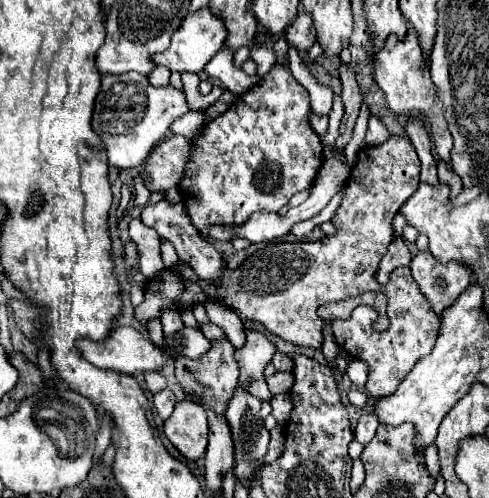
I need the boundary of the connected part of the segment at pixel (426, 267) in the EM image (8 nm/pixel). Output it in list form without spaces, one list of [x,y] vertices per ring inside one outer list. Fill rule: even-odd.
[[[430,250],[418,252],[412,258],[410,270],[436,314],[450,308],[472,282],[472,274],[464,264],[440,264]]]

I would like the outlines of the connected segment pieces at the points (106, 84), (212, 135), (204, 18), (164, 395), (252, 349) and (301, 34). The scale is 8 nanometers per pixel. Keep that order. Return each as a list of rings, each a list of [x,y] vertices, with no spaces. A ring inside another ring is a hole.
[[[126,72],[120,76],[102,76],[102,86],[96,96],[98,104],[98,124],[108,124],[108,136],[104,146],[108,152],[108,164],[118,170],[138,168],[150,154],[150,150],[166,138],[170,124],[186,114],[190,108],[186,104],[184,90],[174,86],[154,88],[148,76],[138,72]]]
[[[276,64],[260,80],[260,84],[252,86],[243,96],[238,96],[222,116],[202,128],[202,134],[192,144],[192,156],[180,182],[180,192],[184,196],[188,216],[200,232],[216,224],[240,226],[250,218],[252,212],[258,210],[278,212],[288,204],[294,192],[308,190],[314,184],[314,178],[324,162],[324,148],[318,134],[308,122],[308,112],[308,90],[294,80],[288,68]]]
[[[206,6],[202,10],[190,12],[184,18],[180,28],[172,36],[172,44],[164,52],[154,54],[152,62],[156,62],[158,66],[166,66],[172,72],[202,72],[204,66],[210,62],[210,58],[224,46],[226,36],[228,36],[228,30],[224,26],[224,20],[214,12],[210,12],[210,6]]]
[[[162,390],[162,392],[154,394],[154,406],[156,406],[160,418],[166,420],[172,414],[174,406],[176,406],[176,398],[174,398],[174,394],[170,390]]]
[[[250,328],[246,330],[246,344],[240,350],[236,350],[234,356],[240,366],[240,384],[248,384],[254,396],[270,396],[262,370],[266,364],[270,364],[274,352],[274,344],[262,332]]]
[[[298,12],[298,18],[292,22],[292,28],[286,32],[286,40],[296,46],[296,50],[308,50],[316,42],[316,30],[312,28],[312,16]]]

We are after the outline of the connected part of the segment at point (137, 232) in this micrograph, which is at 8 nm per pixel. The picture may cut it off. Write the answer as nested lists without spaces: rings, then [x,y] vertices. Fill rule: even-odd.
[[[134,218],[130,222],[130,238],[138,248],[140,256],[140,272],[150,280],[156,272],[160,272],[162,260],[160,260],[160,236],[148,226],[142,224],[140,218]]]

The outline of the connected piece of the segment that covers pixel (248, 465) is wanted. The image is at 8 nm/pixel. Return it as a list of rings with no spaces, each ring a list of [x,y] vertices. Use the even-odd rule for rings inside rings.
[[[236,388],[236,392],[232,394],[232,400],[228,402],[226,408],[226,416],[232,428],[232,438],[234,438],[234,462],[236,462],[236,478],[242,482],[248,482],[256,472],[260,472],[258,468],[258,460],[264,458],[266,450],[268,450],[268,440],[270,434],[264,428],[264,420],[260,418],[260,400],[254,398],[248,388]]]

